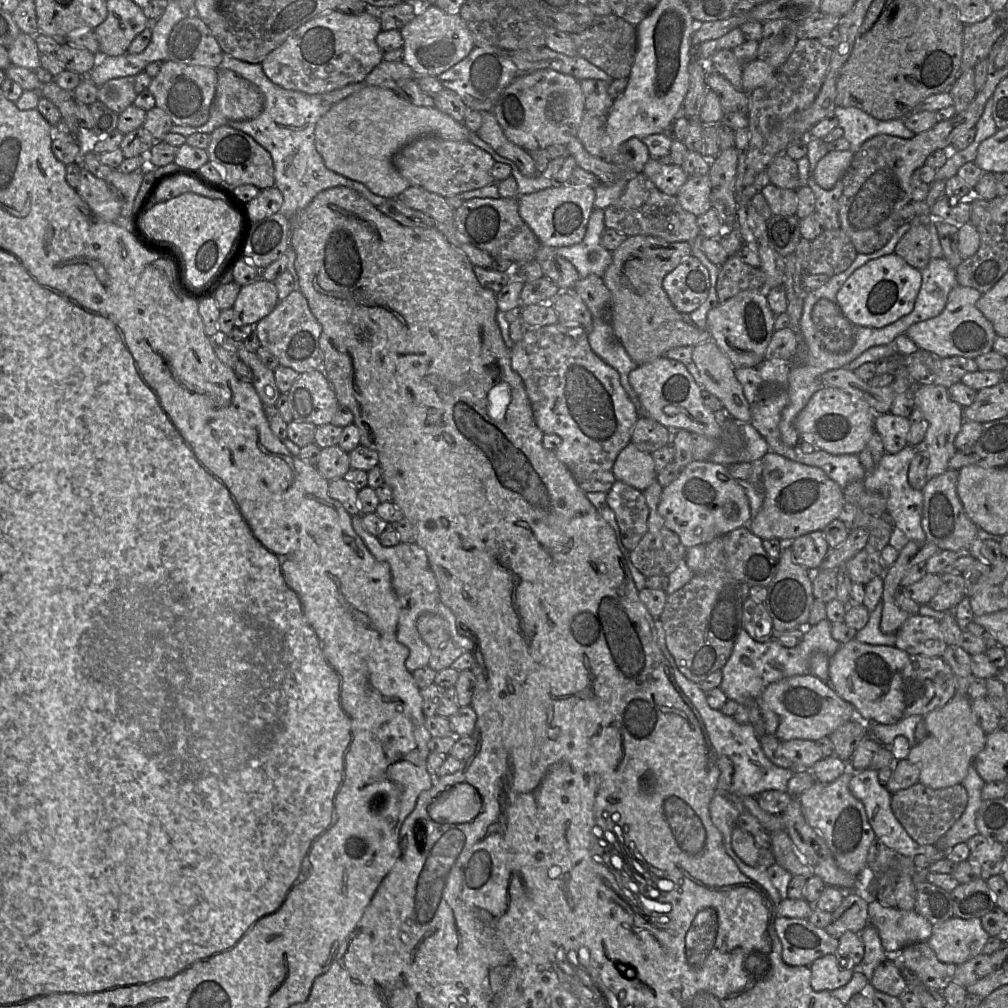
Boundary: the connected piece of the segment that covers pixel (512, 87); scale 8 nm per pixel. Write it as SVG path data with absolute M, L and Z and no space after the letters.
M551 69L540 70L514 81L504 89L492 110L506 138L528 152L539 149L545 150L553 145L567 145L573 138L577 138L585 112L580 82L572 76Z

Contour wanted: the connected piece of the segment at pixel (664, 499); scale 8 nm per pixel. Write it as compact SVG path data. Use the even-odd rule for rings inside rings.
M693 460L682 469L679 476L663 488L658 513L686 548L706 545L716 537L748 526L752 520L744 488L731 476L728 466L711 461Z

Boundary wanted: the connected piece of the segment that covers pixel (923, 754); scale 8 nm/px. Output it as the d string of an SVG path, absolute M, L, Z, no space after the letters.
M954 695L944 706L924 716L925 739L912 747L907 760L918 766L919 782L932 789L961 784L977 754L985 747L987 734L977 725L968 696Z

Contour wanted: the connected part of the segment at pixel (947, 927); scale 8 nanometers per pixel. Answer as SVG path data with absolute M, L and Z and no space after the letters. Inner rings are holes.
M952 917L939 925L933 925L928 944L942 963L960 965L982 954L983 948L990 938L984 930L980 918L962 919Z

